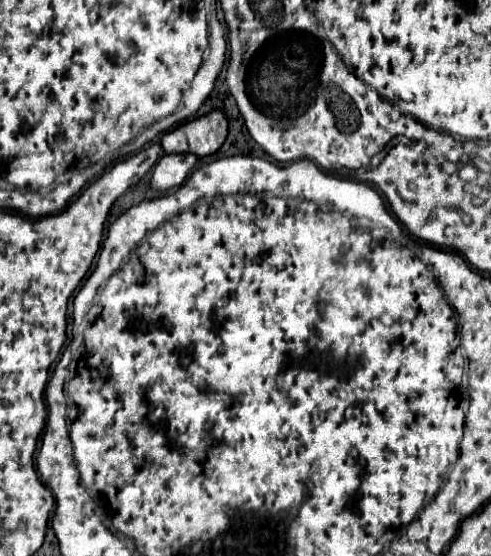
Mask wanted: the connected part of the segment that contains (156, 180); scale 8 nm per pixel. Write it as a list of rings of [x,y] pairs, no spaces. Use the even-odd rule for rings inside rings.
[[[194,153],[162,155],[152,173],[152,187],[156,191],[180,187],[196,163],[198,163],[198,155],[194,155]]]

